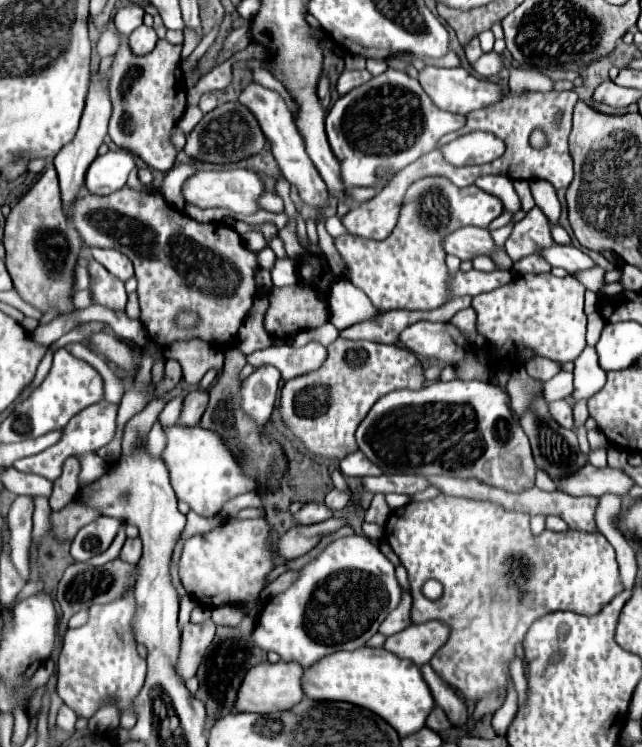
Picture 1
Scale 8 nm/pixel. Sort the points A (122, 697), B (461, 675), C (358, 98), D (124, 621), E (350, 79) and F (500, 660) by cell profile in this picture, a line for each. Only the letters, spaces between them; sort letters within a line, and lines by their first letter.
A D
B F
C
E

